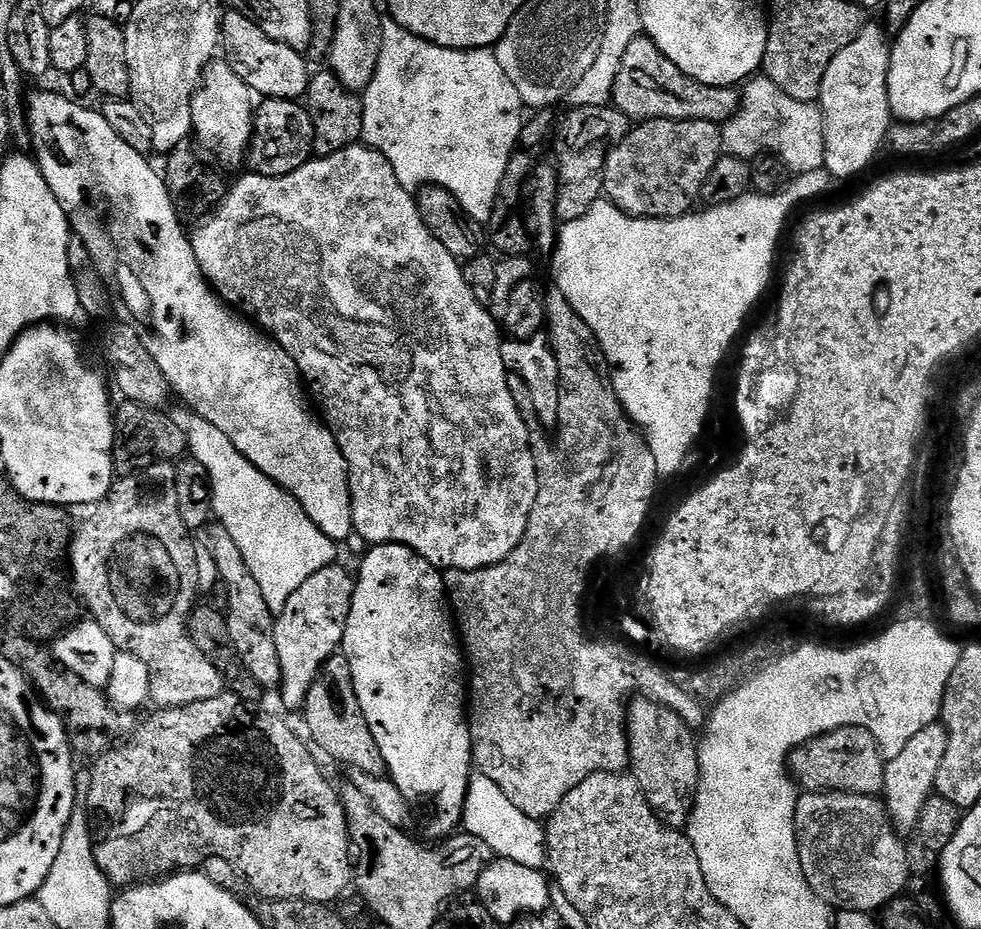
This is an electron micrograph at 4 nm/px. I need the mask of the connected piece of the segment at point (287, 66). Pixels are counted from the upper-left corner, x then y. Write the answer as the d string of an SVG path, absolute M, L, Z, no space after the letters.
M225 11L220 25L220 38L223 59L228 61L230 70L234 70L234 74L238 74L238 78L242 78L242 82L246 82L246 86L250 86L257 97L295 101L307 97L309 61L290 46L270 38L250 18L240 12Z

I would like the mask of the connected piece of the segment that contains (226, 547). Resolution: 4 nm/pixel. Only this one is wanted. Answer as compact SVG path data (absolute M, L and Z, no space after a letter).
M218 522L209 523L206 529L208 535L208 556L216 567L216 576L224 583L224 592L228 595L228 633L233 650L236 651L238 663L251 674L261 689L275 689L280 682L280 663L278 662L278 646L274 642L276 625L274 613L266 606L266 598L262 598L262 590L250 574L250 566L246 566L246 558L242 558L242 550L230 538L230 530Z

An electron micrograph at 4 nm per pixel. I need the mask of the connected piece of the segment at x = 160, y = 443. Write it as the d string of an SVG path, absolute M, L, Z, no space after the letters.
M121 403L115 409L114 419L116 422L116 445L112 451L112 467L117 477L123 478L131 476L151 464L161 462L176 462L189 451L188 440L184 437L184 432L178 426L174 426L171 415L167 411L159 408L147 408L141 404Z

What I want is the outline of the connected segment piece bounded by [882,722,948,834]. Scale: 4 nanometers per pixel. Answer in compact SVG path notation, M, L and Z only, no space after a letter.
M937 722L926 726L910 738L906 750L902 754L891 757L884 766L884 791L882 799L888 809L893 824L901 833L907 834L915 829L918 818L922 814L922 806L936 791L936 779L938 778L938 766L942 766L942 758L946 755L948 731L943 723Z

